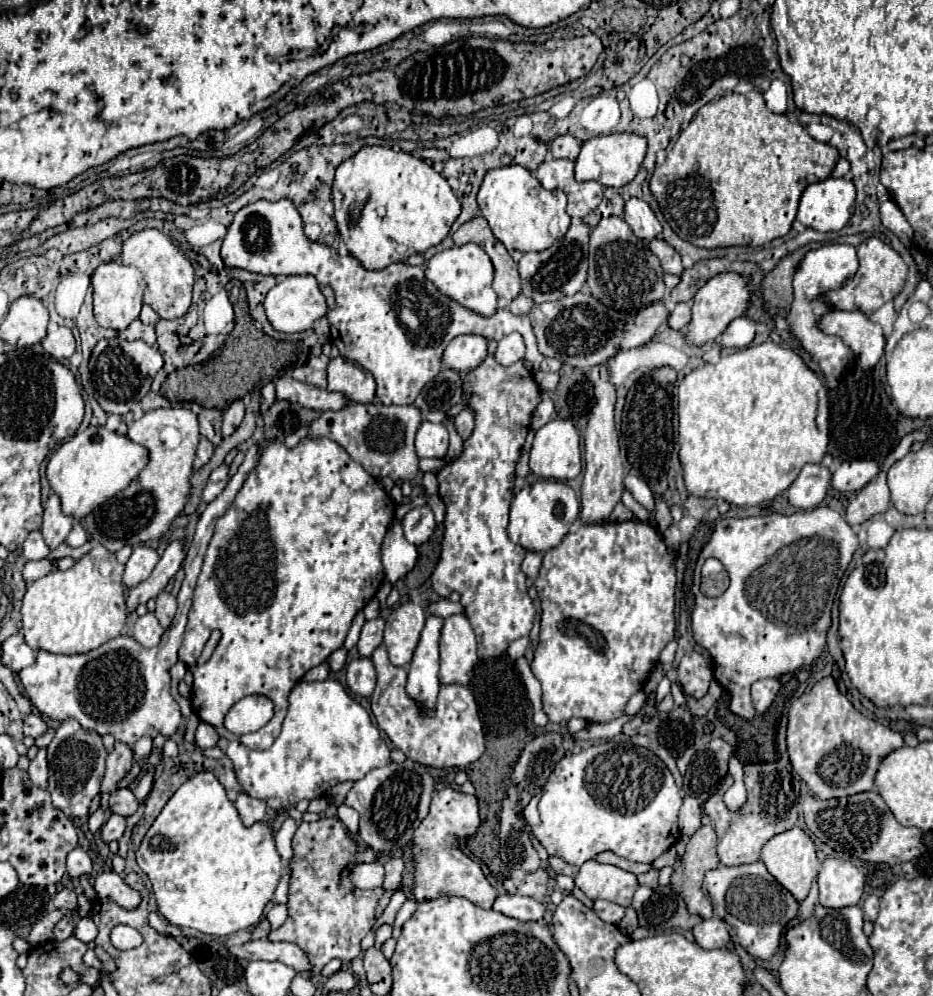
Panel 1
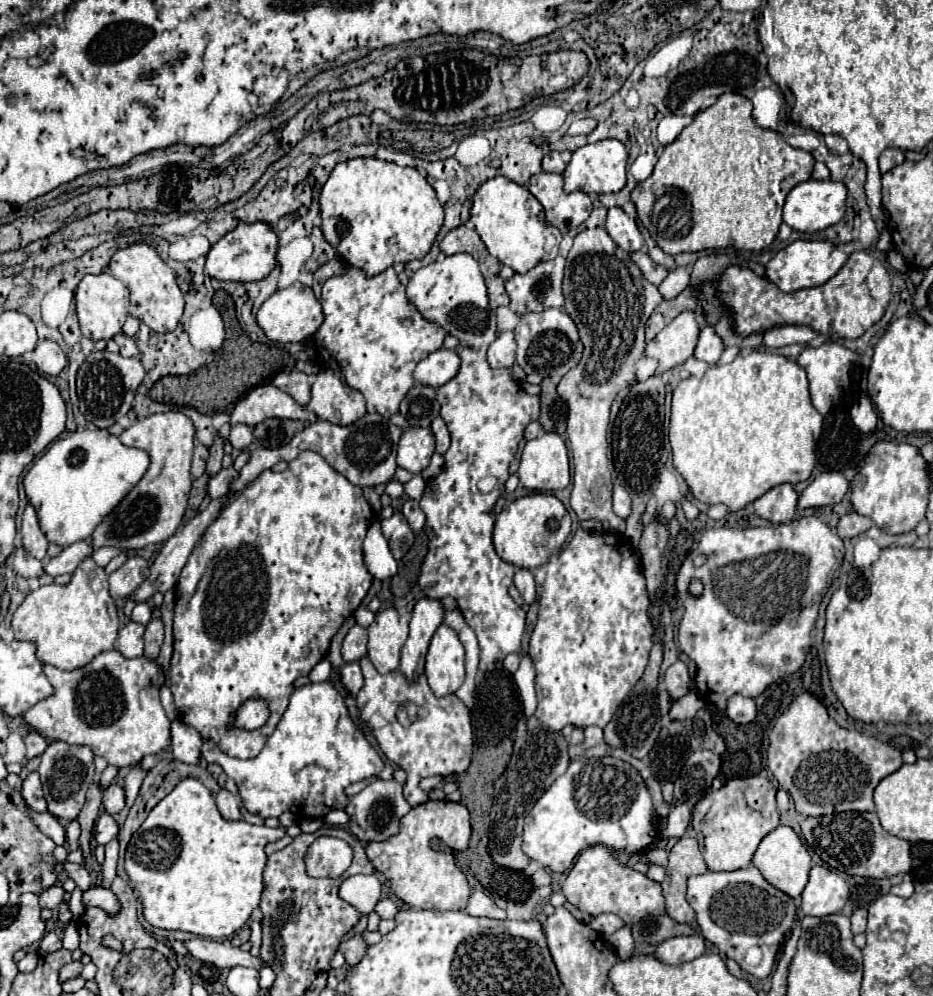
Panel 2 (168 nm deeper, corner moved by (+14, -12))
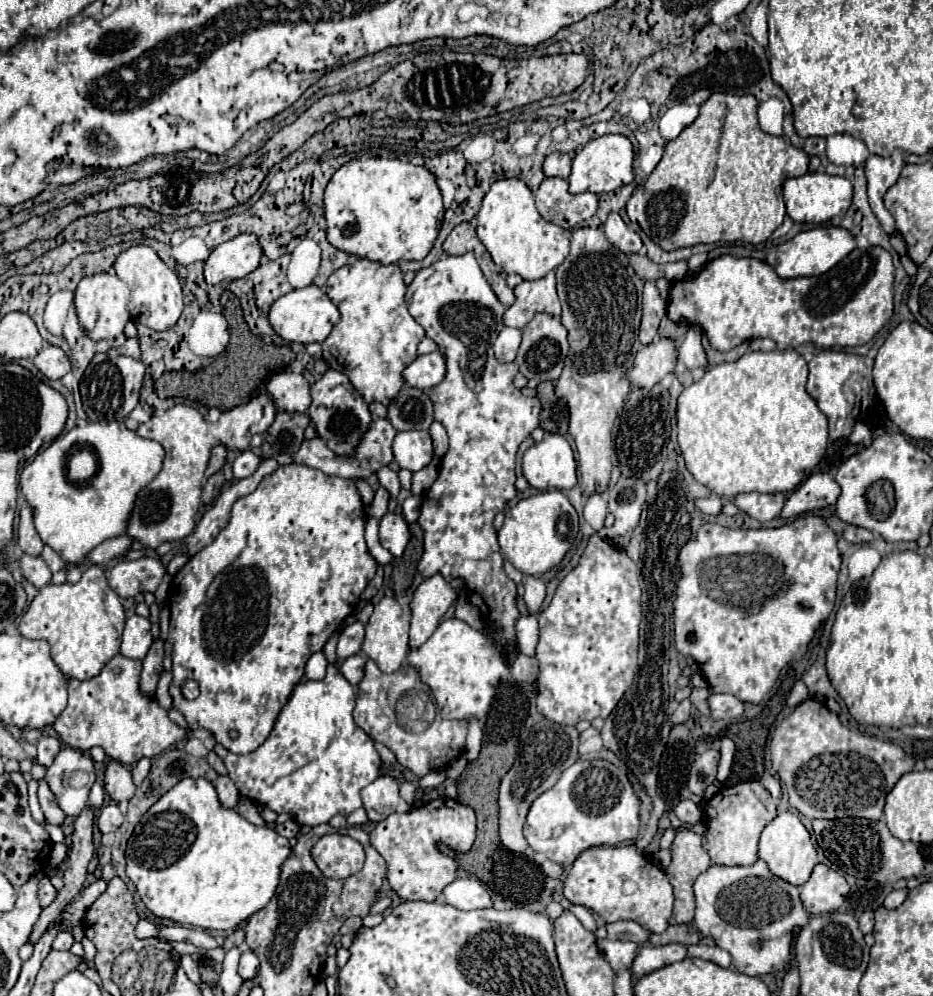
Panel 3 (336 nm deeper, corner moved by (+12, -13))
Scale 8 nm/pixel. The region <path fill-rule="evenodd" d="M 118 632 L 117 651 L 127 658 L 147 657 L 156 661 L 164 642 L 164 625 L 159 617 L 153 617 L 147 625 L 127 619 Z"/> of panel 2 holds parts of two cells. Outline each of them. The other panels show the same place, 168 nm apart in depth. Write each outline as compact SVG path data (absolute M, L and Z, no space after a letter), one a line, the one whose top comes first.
M153 617L144 633L144 656L156 661L164 642L164 625L159 617Z
M129 619L126 624L121 625L115 648L127 658L143 657L146 626L142 623L134 623Z

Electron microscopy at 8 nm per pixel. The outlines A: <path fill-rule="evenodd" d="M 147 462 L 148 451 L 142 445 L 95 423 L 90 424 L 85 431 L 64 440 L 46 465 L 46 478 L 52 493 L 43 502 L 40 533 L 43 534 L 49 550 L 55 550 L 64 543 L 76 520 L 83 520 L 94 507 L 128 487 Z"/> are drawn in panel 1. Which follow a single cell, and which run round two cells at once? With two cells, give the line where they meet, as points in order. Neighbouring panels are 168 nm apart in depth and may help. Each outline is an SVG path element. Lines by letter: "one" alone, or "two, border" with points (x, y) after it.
A: two, border (52, 492), (58, 496), (61, 509), (75, 520)

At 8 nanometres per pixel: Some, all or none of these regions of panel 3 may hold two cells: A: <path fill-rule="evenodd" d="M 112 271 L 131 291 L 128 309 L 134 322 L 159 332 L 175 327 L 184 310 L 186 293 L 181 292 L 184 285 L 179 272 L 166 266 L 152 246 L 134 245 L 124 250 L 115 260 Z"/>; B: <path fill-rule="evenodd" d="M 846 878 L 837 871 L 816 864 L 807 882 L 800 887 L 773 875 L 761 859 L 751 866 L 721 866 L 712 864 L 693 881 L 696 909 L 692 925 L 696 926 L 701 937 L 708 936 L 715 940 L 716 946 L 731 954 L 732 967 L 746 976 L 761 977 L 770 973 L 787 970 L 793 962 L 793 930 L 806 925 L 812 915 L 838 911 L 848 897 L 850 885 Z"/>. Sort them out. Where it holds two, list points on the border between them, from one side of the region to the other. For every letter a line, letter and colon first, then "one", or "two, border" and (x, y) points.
A: one
B: two, border (800, 887), (800, 901), (804, 909), (811, 915)

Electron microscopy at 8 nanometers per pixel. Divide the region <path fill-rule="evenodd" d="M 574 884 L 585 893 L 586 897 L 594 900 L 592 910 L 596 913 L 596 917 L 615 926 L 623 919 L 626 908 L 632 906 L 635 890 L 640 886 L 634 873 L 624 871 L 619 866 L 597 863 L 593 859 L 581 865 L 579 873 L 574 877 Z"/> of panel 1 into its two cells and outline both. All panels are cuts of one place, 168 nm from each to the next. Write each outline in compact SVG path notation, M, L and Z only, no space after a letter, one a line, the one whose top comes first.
M593 859L581 865L574 884L589 899L603 899L626 908L632 906L635 890L640 886L634 873Z
M594 899L592 910L596 913L596 917L615 926L621 922L626 912L626 907L616 905L611 901L604 901L603 899Z

